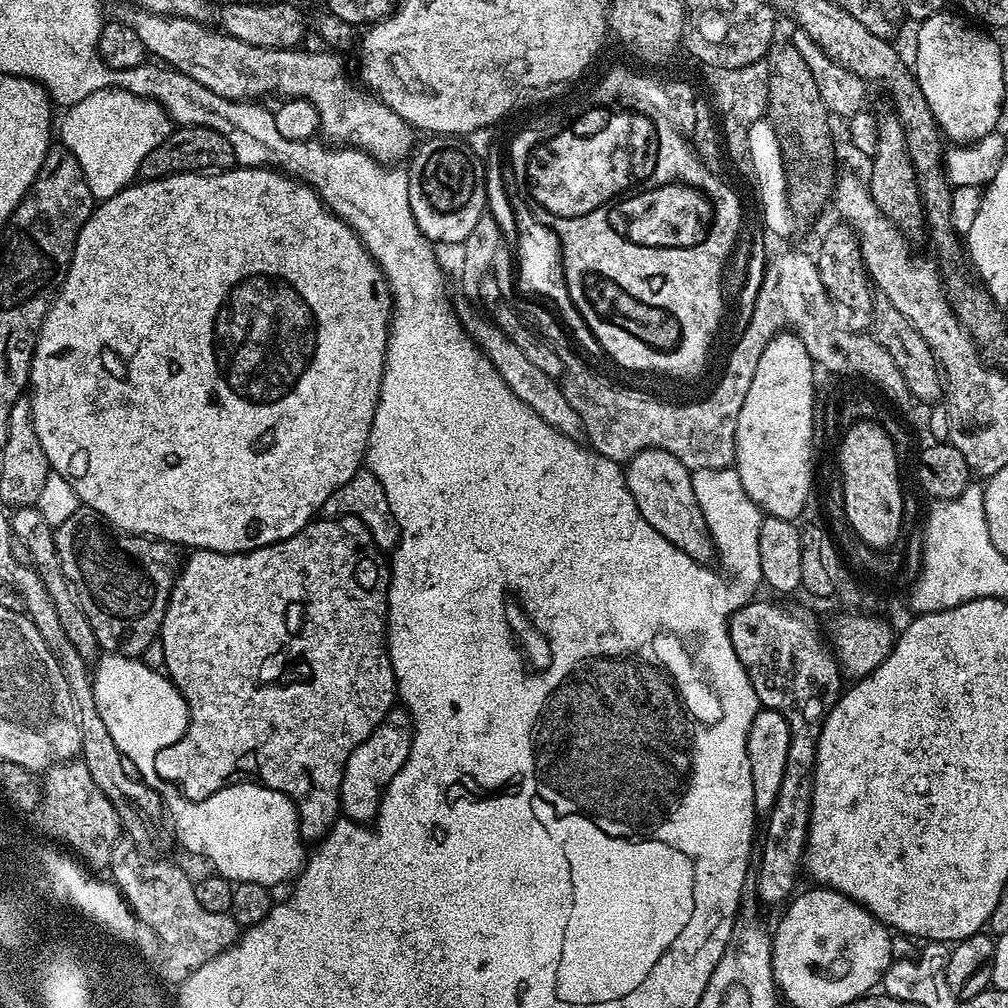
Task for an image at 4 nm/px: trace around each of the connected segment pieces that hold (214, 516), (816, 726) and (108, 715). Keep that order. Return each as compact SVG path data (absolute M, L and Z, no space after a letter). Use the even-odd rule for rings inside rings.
M237 166L237 167L235 167L235 168L229 168L229 169L227 169L227 170L225 170L225 171L223 171L223 172L213 172L213 173L211 173L211 174L209 174L209 173L207 173L207 172L178 172L178 173L175 173L175 174L173 174L173 175L170 175L170 176L167 176L167 177L166 177L166 178L162 178L162 179L161 179L161 180L140 180L140 181L139 181L139 182L133 182L133 183L131 183L131 184L129 184L129 185L128 185L128 187L127 187L127 188L123 188L123 189L122 189L122 191L120 191L120 192L119 192L119 193L118 193L118 194L114 194L114 198L110 198L110 199L109 199L109 200L101 200L101 201L99 201L99 203L97 203L97 204L96 204L96 205L95 205L95 207L93 207L93 209L92 209L92 213L91 213L91 214L90 214L90 218L89 218L89 219L88 219L88 221L87 221L87 222L86 222L86 223L84 223L84 225L83 225L83 226L82 226L82 230L81 230L81 231L80 231L80 233L79 233L79 234L78 234L78 238L77 238L77 239L76 239L76 245L75 245L75 246L74 246L74 254L73 254L73 255L72 255L72 261L71 261L71 262L70 262L70 266L69 266L69 267L68 267L68 273L66 273L66 274L65 274L65 275L64 275L64 282L63 282L63 284L61 284L61 286L60 286L60 290L59 290L59 292L57 292L57 293L56 293L56 299L55 299L55 300L53 300L53 301L52 301L52 307L51 307L51 308L49 308L49 309L48 309L48 313L47 313L47 314L46 314L46 318L45 318L45 319L44 319L44 321L43 321L43 322L42 322L42 326L41 326L41 327L40 327L40 332L39 332L39 333L38 333L38 334L37 334L37 336L36 336L36 349L35 349L35 350L34 350L34 354L33 354L33 355L32 355L32 368L31 368L31 369L30 369L30 370L29 370L29 372L28 372L28 379L29 379L29 381L30 381L30 399L31 399L31 401L32 401L32 421L33 421L33 422L34 422L34 434L38 434L38 442L42 442L42 450L46 450L46 458L47 458L47 459L48 459L48 466L49 466L49 469L51 469L51 471L54 471L54 472L56 472L56 473L58 473L58 475L61 475L61 476L62 476L62 478L66 478L66 480L67 480L67 482L69 482L69 484L70 484L70 486L72 486L72 487L73 487L73 490L74 490L74 493L76 493L76 494L77 494L77 497L78 497L78 498L79 498L79 499L80 499L80 502L81 502L81 505L83 505L83 507L85 507L85 508L92 508L92 509L93 509L93 510L94 510L94 511L95 511L95 512L96 512L96 513L98 513L98 515L100 515L100 517L101 517L101 518L103 518L103 520L106 520L106 521L108 521L108 523L109 523L109 524L112 524L112 525L114 525L114 526L115 526L115 527L116 527L116 528L120 528L120 529L122 529L122 531L123 531L123 532L133 532L133 533L134 533L134 534L135 534L135 535L136 535L136 536L150 536L150 537L153 537L153 538L155 538L155 539L158 539L158 540L168 540L168 541L169 541L169 542L170 542L170 543L171 543L171 544L174 544L174 545L177 545L177 546L183 546L183 544L192 544L192 545L191 545L191 547L192 547L192 548L193 548L193 549L197 549L197 548L205 548L205 549L206 549L206 550L210 550L210 551L211 551L211 552L249 552L249 551L250 551L250 550L254 550L254 549L255 549L255 548L261 548L261 547L262 547L262 546L270 546L270 545L271 545L271 544L277 544L277 543L278 543L278 542L282 542L282 541L283 541L283 540L285 540L285 539L286 539L286 538L290 538L290 537L291 537L291 536L293 536L293 535L294 535L294 534L298 534L298 530L302 530L302 529L303 529L303 528L305 528L305 527L306 527L306 526L307 526L307 525L308 525L308 524L310 524L310 523L312 523L312 521L313 521L313 519L314 519L314 517L315 517L315 516L316 516L316 515L317 515L317 513L319 513L319 512L320 512L320 511L321 511L321 509L323 509L323 507L324 507L324 503L325 503L325 502L326 502L326 498L330 498L330 494L334 494L334 490L335 490L335 489L336 489L336 488L337 488L337 487L338 487L338 486L342 486L342 485L343 485L343 484L345 484L345 483L346 483L346 482L350 482L350 478L351 478L351 477L352 477L352 476L353 476L353 475L354 475L354 474L355 474L355 472L358 472L358 471L361 471L361 468L362 468L362 465L363 465L363 464L364 464L364 463L365 463L365 460L366 460L366 453L367 453L367 451L368 451L368 439L369 439L369 438L370 438L370 430L371 430L371 429L372 429L372 423L373 423L373 422L374 422L374 418L375 418L375 417L376 417L376 407L377 407L377 406L378 406L378 398L379 398L379 397L380 397L380 386L379 386L379 385L380 385L380 383L381 383L381 382L382 382L382 378L383 378L383 377L384 377L384 359L385 359L385 358L386 358L386 350L387 350L387 349L388 349L388 325L389 325L389 324L391 324L391 323L392 323L392 292L391 292L391 290L389 290L389 289L388 289L388 280L387 280L387 278L385 278L385 277L384 277L384 271L382 271L382 269L381 269L381 268L380 268L380 267L379 267L379 266L378 266L378 265L376 265L376 260L375 260L375 258L373 258L373 257L372 257L372 256L371 256L371 255L370 255L370 254L369 254L369 253L368 253L368 251L367 251L367 250L366 250L366 246L365 246L365 245L364 245L364 244L363 244L363 242L362 242L362 241L360 241L360 239L359 239L359 238L358 238L358 234L357 234L357 233L356 233L356 232L354 232L354 231L352 231L352 227L351 227L351 226L349 226L349 224L348 224L348 223L347 223L347 222L345 222L345 221L344 221L344 220L340 220L340 219L339 219L339 218L337 218L337 217L336 217L336 215L334 215L334 214L333 214L333 212L331 212L331 211L330 211L330 210L329 210L329 208L327 208L327 206L326 206L326 205L324 205L324 202L323 202L323 200L321 200L321 199L320 199L320 196L319 196L319 194L317 194L317 193L316 193L316 191L314 191L314 189L312 189L312 188L310 188L310 187L306 187L306 185L305 185L305 183L304 183L304 181L302 181L302 180L298 180L298 179L295 179L295 178L293 178L293 177L291 177L291 176L289 176L289 175L287 175L287 174L285 174L285 173L283 173L283 172L281 172L281 171L279 171L279 170L277 170L277 169L275 169L275 168L241 168L241 167L239 167L239 166Z
M760 599L742 605L728 619L728 633L734 654L738 654L738 662L742 662L761 705L782 714L792 732L781 790L766 816L768 829L762 832L764 850L760 860L760 882L755 893L761 905L783 905L797 891L796 879L802 876L816 777L818 738L822 734L824 720L840 698L842 673L825 637L824 640L820 637L815 618L806 609L787 608L784 604L771 604Z
M116 652L101 655L91 669L94 686L94 702L102 723L110 730L114 746L121 754L122 774L138 781L143 779L138 770L140 764L140 728L160 728L160 740L178 743L188 729L188 703L163 671L151 668L140 658L119 656ZM96 667L96 668L95 668Z

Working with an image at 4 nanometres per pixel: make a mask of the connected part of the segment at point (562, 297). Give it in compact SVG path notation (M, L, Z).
M519 190L509 191L508 198L516 223L514 272L518 277L518 288L520 286L522 291L533 292L536 296L545 296L560 311L561 318L572 327L573 338L571 337L571 339L577 345L580 343L584 347L583 355L599 357L602 352L600 343L594 338L594 334L586 326L584 319L578 314L568 293L564 277L564 263L562 262L562 246L558 242L558 234L554 234L554 230L550 230L550 226L546 226L542 222L538 222L538 218L534 218L530 206L526 206L526 198L522 198Z

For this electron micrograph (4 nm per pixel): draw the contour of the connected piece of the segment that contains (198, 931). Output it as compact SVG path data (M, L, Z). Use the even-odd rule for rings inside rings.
M117 843L110 861L111 879L127 901L136 917L154 936L152 968L157 979L164 983L184 983L194 970L200 969L207 960L227 951L240 936L240 927L234 918L224 912L202 909L196 896L192 878L176 864L154 858L135 843Z

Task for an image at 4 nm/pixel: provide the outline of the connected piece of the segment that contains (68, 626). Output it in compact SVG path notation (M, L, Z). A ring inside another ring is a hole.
M35 506L15 509L11 513L10 519L13 537L20 540L22 546L26 546L26 550L30 550L32 567L36 569L36 573L42 578L42 583L45 584L50 598L54 598L54 610L58 610L58 619L62 622L63 629L66 630L66 638L70 638L71 645L78 650L78 654L82 656L84 661L95 661L98 656L98 645L94 638L94 626L90 626L82 606L76 600L76 593L72 590L72 584L62 570L62 562L56 549L54 528L47 524L45 518L42 518L42 514Z

